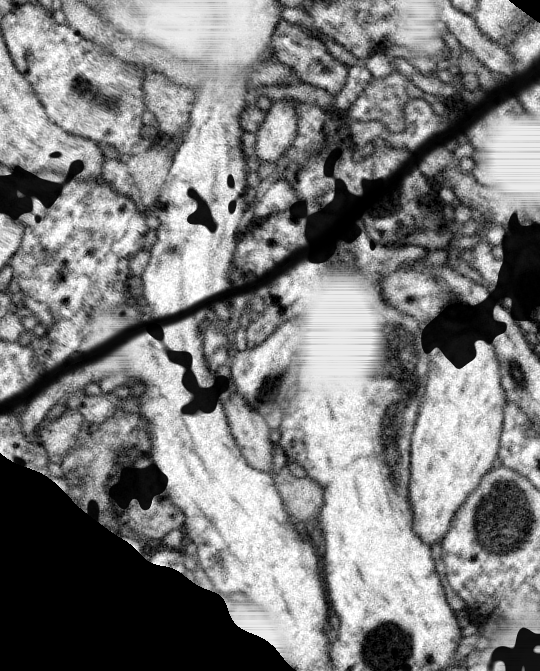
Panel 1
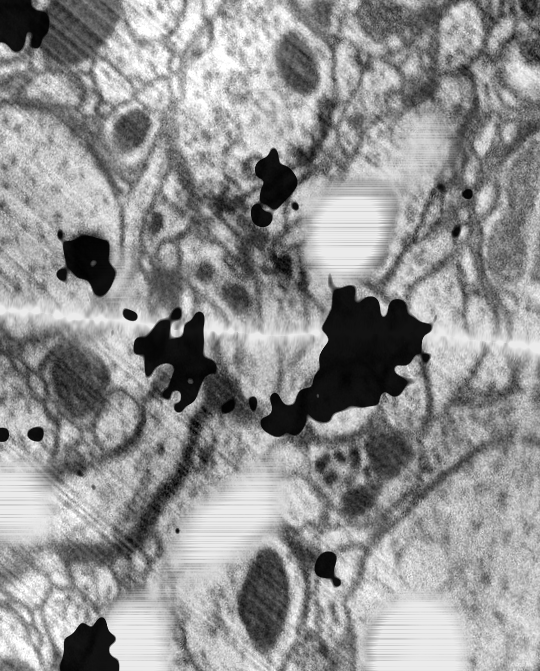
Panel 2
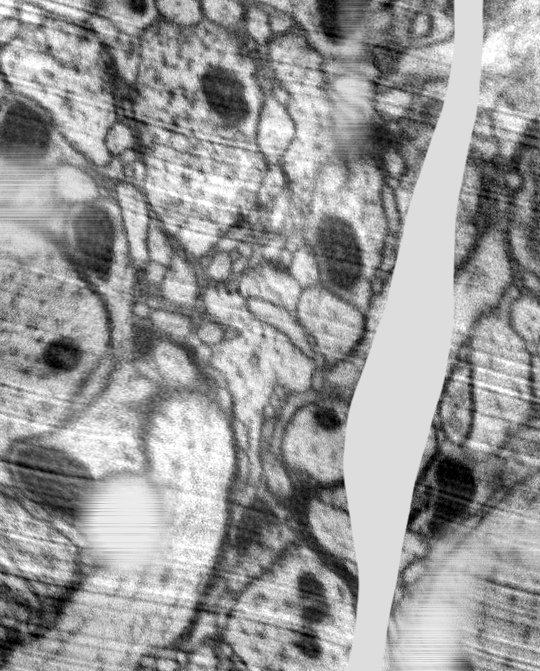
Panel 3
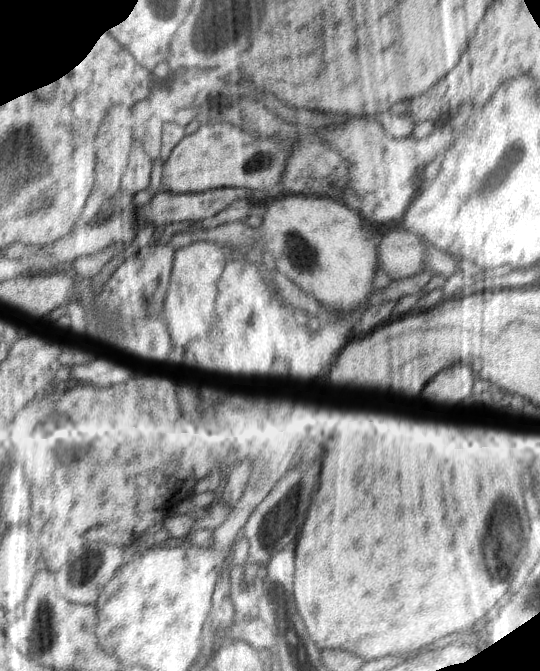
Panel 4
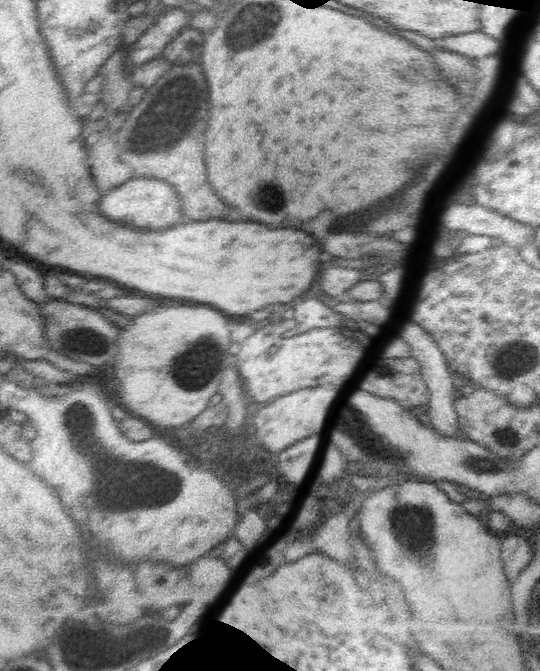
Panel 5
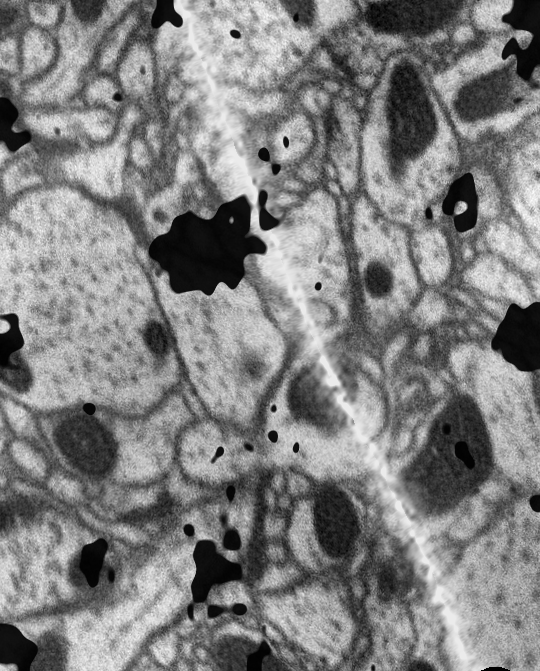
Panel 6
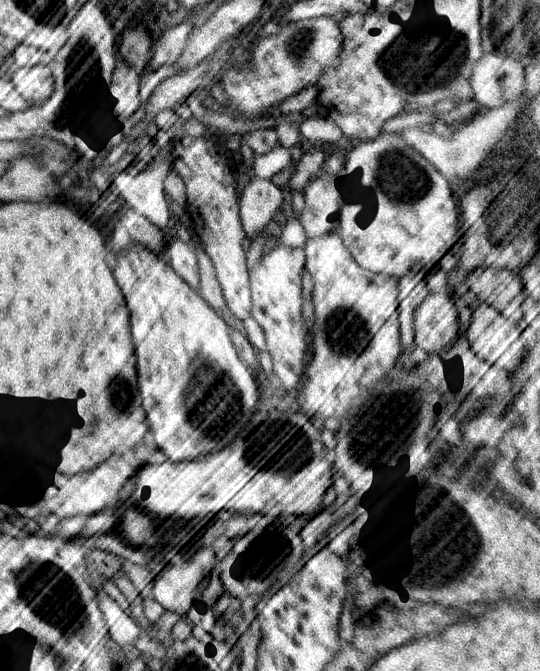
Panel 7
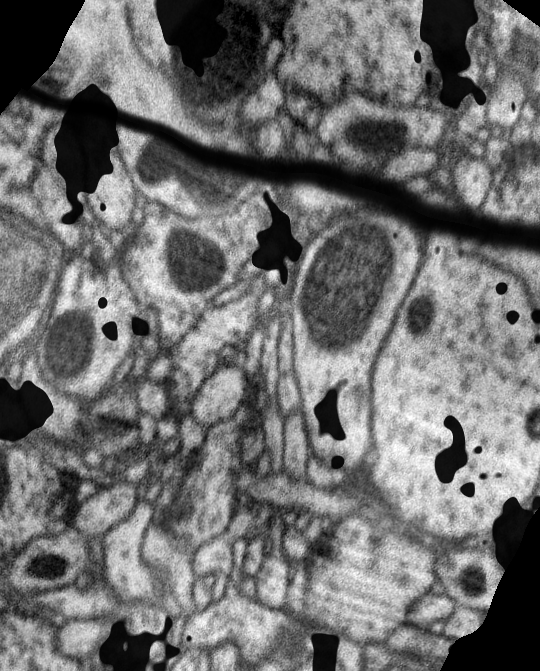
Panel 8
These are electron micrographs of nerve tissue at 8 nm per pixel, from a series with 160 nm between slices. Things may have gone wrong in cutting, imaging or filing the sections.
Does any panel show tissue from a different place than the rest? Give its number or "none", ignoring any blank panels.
1

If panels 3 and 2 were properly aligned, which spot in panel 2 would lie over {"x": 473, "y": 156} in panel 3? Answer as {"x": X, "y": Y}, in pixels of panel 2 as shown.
{"x": 474, "y": 152}

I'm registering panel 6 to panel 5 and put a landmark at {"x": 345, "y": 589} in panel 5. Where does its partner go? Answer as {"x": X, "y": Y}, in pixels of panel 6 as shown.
{"x": 525, "y": 155}

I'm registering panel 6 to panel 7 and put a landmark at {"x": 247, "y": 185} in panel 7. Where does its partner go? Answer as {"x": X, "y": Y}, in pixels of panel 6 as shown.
{"x": 266, "y": 131}

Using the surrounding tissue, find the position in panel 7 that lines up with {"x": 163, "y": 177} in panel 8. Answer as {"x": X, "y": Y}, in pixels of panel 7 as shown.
{"x": 407, "y": 389}

